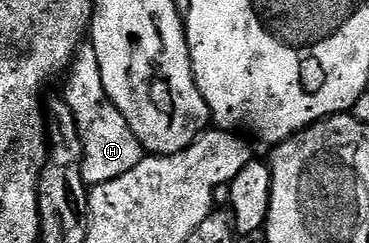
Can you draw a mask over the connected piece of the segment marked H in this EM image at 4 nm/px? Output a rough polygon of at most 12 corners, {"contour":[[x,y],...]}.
{"contour":[[89,43],[74,52],[66,105],[93,187],[142,161]]}

